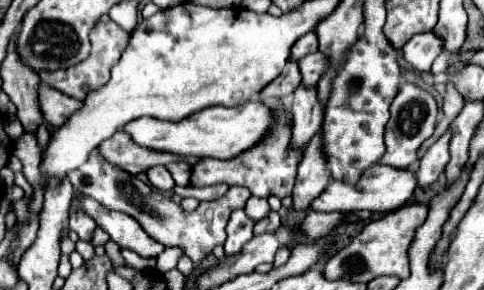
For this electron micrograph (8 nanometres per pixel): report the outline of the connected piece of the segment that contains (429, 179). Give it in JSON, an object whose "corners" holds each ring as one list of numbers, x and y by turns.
{"corners":[[447,132,445,136,439,138,439,142,435,142,427,154,419,160,417,164,417,186,425,188,425,186,431,186,439,174,445,170,447,162,449,162,449,138,451,138,451,132]]}

